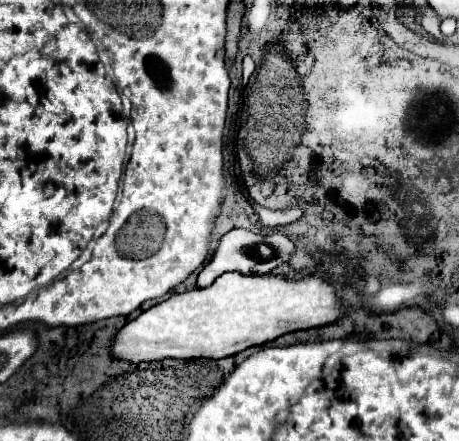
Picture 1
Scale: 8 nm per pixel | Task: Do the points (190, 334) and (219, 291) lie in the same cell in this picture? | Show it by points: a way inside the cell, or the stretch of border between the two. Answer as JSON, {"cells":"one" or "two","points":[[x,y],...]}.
{"cells":"one","points":[[209,315]]}

